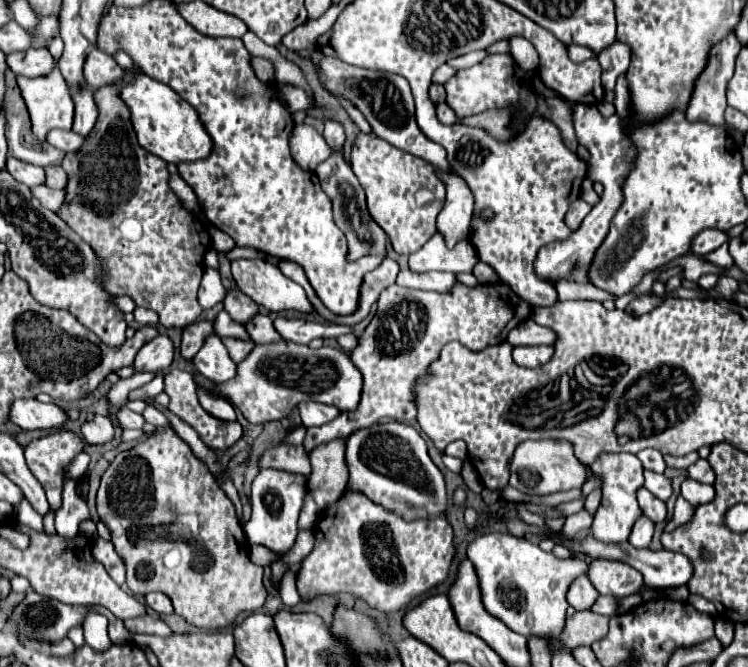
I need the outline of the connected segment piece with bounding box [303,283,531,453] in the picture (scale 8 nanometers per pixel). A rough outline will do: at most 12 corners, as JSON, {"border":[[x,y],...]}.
{"border":[[505,283],[449,293],[389,285],[351,361],[355,411],[309,427],[307,453],[383,417],[443,345],[483,351],[531,307]]}

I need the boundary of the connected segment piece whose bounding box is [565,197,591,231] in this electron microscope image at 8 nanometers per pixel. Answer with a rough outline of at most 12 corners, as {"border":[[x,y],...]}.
{"border":[[581,197],[573,201],[565,215],[571,231],[581,225],[591,205]]}

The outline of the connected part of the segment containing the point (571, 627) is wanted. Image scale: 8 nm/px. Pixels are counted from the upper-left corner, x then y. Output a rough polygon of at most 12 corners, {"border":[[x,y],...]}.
{"border":[[593,611],[567,617],[561,641],[573,649],[593,645],[609,629],[609,617]]}

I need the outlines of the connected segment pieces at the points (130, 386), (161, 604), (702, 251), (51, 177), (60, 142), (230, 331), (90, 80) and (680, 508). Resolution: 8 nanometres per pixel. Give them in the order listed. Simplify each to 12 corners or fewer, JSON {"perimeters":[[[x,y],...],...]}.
{"perimeters":[[[139,372],[120,379],[108,395],[108,418],[115,416],[128,402],[129,393],[158,373]],[[163,593],[145,595],[145,603],[161,615],[173,613]],[[703,229],[691,245],[697,255],[709,255],[723,243],[727,233]],[[47,167],[45,185],[65,189],[69,181],[61,167]],[[53,129],[47,135],[53,147],[71,153],[81,149],[85,137]],[[225,311],[215,319],[219,337],[249,339],[245,325],[233,321]],[[101,49],[89,53],[83,75],[101,89],[121,81],[123,69]],[[683,497],[675,503],[673,519],[665,531],[673,531],[689,523],[693,507]]]}

